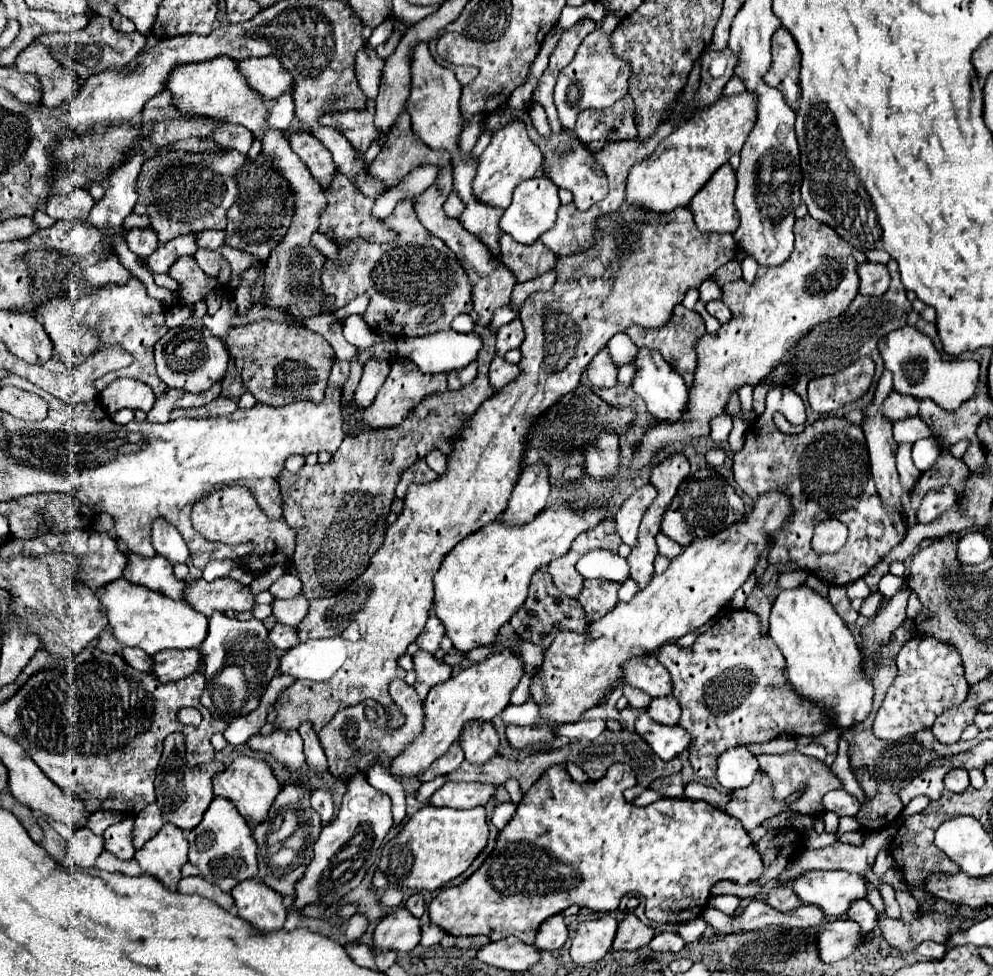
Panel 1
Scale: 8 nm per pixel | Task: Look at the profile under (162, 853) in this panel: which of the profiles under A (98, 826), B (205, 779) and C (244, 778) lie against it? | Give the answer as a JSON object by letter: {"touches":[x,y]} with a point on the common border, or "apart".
{"A":"apart","B":{"touches":[175,826]},"C":"apart"}

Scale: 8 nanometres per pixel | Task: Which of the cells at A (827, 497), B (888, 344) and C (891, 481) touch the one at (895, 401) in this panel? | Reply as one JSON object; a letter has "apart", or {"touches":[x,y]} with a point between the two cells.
{"A":"apart","B":{"touches":[907,394]},"C":{"touches":[881,407]}}

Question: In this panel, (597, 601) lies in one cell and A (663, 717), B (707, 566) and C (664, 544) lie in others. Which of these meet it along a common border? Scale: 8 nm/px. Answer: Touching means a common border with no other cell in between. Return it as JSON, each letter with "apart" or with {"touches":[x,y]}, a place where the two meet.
{"A":"apart","B":{"touches":[605,615]},"C":"apart"}

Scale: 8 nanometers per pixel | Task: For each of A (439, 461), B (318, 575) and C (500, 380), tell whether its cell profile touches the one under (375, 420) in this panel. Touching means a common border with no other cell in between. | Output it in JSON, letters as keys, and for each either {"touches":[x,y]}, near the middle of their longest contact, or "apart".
{"A":"apart","B":{"touches":[403,419]},"C":"apart"}

